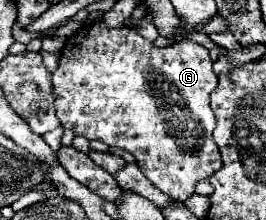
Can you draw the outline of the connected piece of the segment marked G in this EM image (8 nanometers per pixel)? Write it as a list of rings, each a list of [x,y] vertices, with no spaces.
[[[104,21],[102,23],[92,23],[92,27],[84,25],[64,43],[62,55],[60,55],[60,65],[52,73],[52,83],[54,83],[54,97],[56,97],[56,115],[58,115],[64,129],[72,129],[74,135],[86,137],[88,141],[102,141],[108,147],[130,151],[136,157],[138,167],[142,169],[142,173],[152,181],[152,185],[156,185],[160,191],[164,191],[172,199],[188,199],[190,195],[194,195],[196,181],[198,179],[208,179],[208,169],[210,169],[210,175],[212,175],[212,173],[216,173],[218,163],[222,165],[220,151],[218,151],[218,147],[216,147],[216,143],[212,139],[212,131],[216,127],[216,117],[214,117],[214,113],[210,109],[210,103],[208,103],[210,93],[216,89],[216,73],[212,71],[212,59],[208,55],[208,49],[198,45],[196,41],[184,39],[184,41],[172,43],[168,47],[158,47],[156,43],[152,43],[152,41],[144,39],[142,35],[138,35],[128,25],[112,27],[112,29],[106,27]]]

